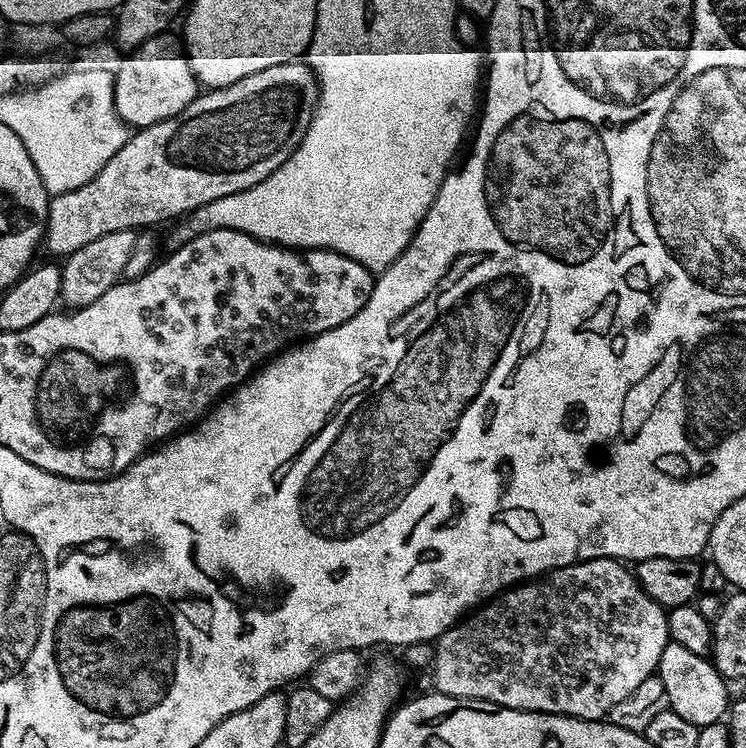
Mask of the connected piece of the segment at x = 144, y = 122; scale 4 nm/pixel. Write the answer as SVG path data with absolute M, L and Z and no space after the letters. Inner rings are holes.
M163 35L146 41L135 54L125 55L128 57L114 68L114 106L129 129L149 128L166 118L174 118L198 94L196 75L190 70L187 55L175 56L176 48L168 39Z

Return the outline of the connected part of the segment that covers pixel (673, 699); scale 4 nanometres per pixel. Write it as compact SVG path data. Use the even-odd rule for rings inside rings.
M669 642L666 650L662 650L658 675L666 686L669 709L681 718L686 718L686 722L701 729L707 724L718 724L725 719L730 707L729 685L708 656L699 656Z

